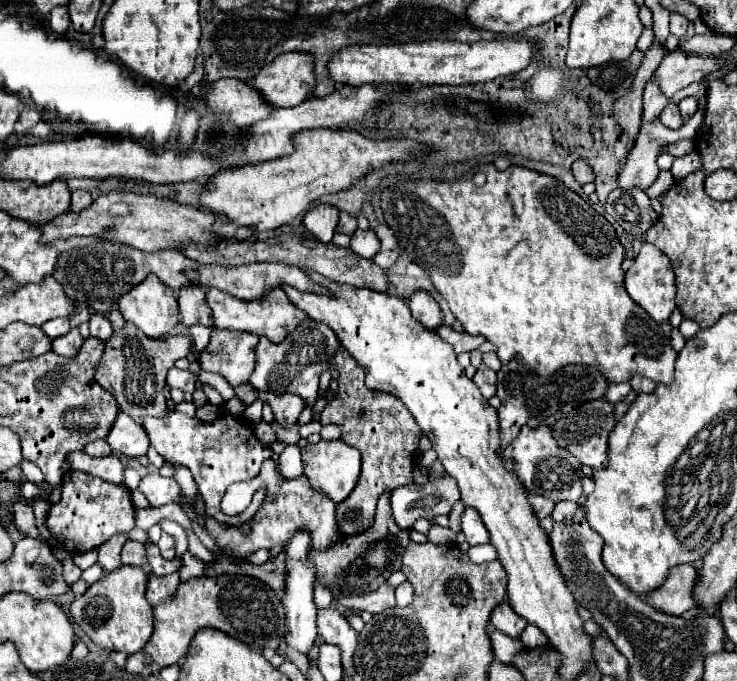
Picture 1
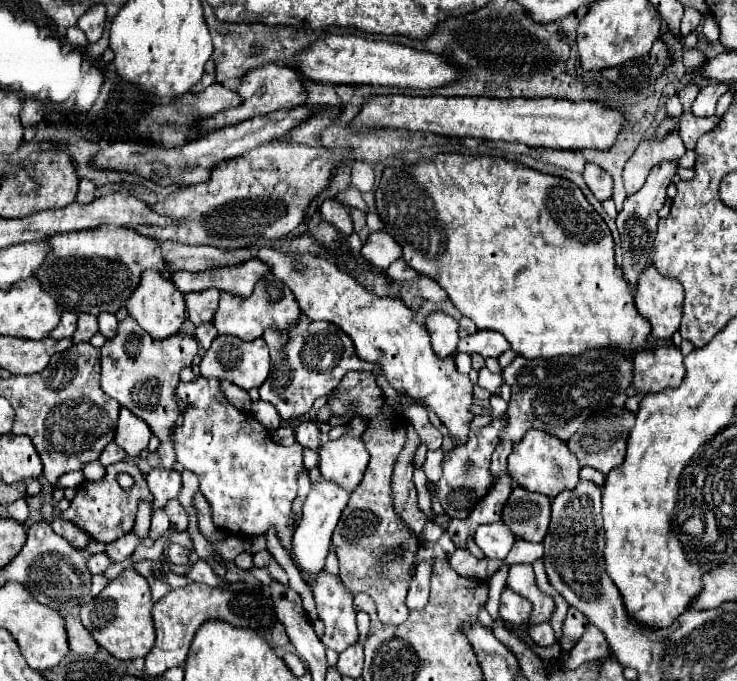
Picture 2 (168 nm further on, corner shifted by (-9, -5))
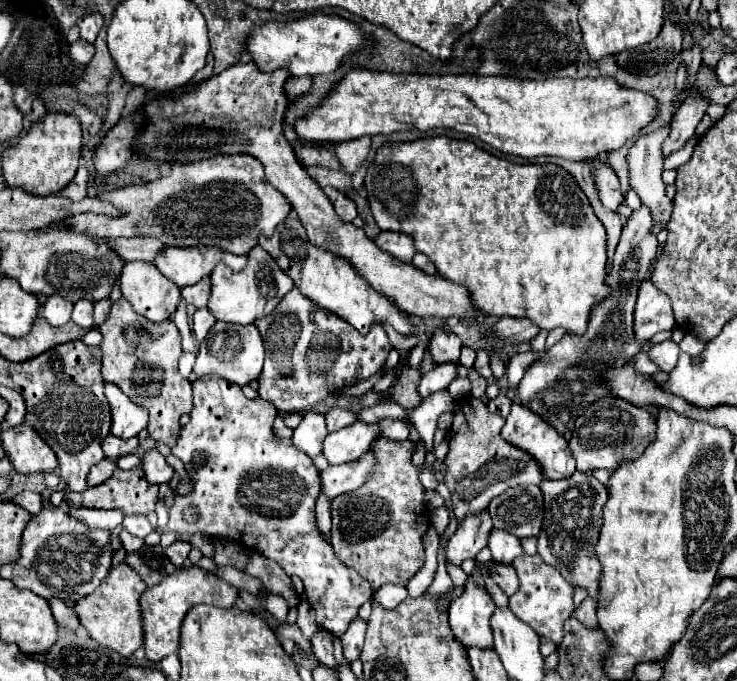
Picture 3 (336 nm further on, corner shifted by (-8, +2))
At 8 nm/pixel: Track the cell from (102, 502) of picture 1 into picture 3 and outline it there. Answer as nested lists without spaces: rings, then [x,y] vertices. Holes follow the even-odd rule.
[[[115,468],[113,476],[109,480],[105,480],[99,486],[87,488],[83,492],[69,492],[67,494],[67,504],[75,506],[75,508],[95,508],[95,510],[121,510],[123,514],[131,516],[131,514],[149,514],[155,510],[157,504],[157,490],[159,486],[153,486],[145,480],[143,468],[131,468],[131,470],[121,470]]]

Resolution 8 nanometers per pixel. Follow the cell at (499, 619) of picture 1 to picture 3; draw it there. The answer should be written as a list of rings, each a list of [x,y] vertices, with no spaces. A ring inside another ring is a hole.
[[[495,564],[495,566],[497,566],[497,568],[493,570],[491,578],[493,578],[495,584],[505,592],[505,596],[511,598],[513,592],[519,590],[519,578],[517,578],[517,572],[515,572],[511,566],[507,566],[507,564]]]

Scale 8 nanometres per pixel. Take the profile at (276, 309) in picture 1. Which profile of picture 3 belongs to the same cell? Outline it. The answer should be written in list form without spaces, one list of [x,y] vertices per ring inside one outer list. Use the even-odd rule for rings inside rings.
[[[255,246],[249,252],[249,262],[241,272],[231,272],[225,264],[219,264],[211,272],[211,300],[209,300],[209,310],[217,320],[223,322],[237,322],[237,324],[253,324],[255,320],[267,316],[273,312],[273,308],[281,302],[281,298],[293,288],[293,280],[277,268],[277,262],[259,246]]]

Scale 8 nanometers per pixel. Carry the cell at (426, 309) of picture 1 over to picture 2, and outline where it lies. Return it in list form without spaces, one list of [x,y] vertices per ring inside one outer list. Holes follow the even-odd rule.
[[[436,311],[434,315],[428,315],[426,329],[432,337],[432,349],[438,357],[450,357],[456,353],[458,345],[458,321],[448,317],[442,311]]]

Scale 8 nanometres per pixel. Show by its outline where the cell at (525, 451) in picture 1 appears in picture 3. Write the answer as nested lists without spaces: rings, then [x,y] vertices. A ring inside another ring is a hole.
[[[517,402],[511,404],[511,412],[507,416],[501,436],[509,444],[527,452],[541,466],[541,472],[547,480],[569,478],[575,472],[575,460],[567,448],[567,440],[563,436],[559,436],[553,428],[549,428],[549,424],[545,424],[539,416],[533,416],[533,412],[529,412],[529,408],[521,408],[521,404],[517,404]]]

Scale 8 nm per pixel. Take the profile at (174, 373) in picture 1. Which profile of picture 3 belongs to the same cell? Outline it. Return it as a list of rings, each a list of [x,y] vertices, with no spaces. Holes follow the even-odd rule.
[[[201,376],[193,382],[193,410],[187,426],[181,428],[179,440],[173,448],[173,454],[183,460],[187,466],[195,490],[189,496],[179,496],[177,506],[169,512],[169,522],[163,530],[157,532],[179,532],[179,534],[205,534],[217,538],[229,538],[241,542],[247,548],[255,548],[267,558],[275,560],[289,576],[299,576],[305,584],[309,604],[315,610],[317,624],[329,630],[333,636],[343,636],[349,622],[355,620],[357,610],[363,602],[373,596],[373,590],[367,580],[357,572],[347,568],[337,560],[329,542],[315,528],[315,502],[317,502],[317,484],[319,470],[313,466],[313,460],[297,450],[291,440],[277,438],[273,434],[273,420],[277,410],[265,400],[247,400],[237,384],[227,382],[221,376]],[[191,506],[199,512],[199,520],[193,524],[183,522],[183,510]]]

